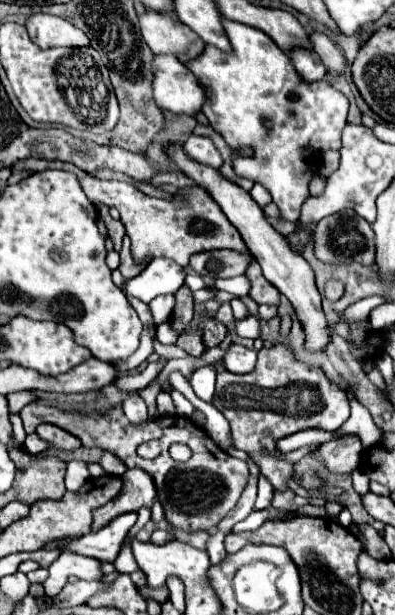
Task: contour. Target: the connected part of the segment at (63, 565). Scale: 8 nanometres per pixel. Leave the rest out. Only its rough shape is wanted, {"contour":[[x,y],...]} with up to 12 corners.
{"contour":[[71,550],[49,566],[45,594],[57,596],[69,576],[99,580],[99,560]]}

